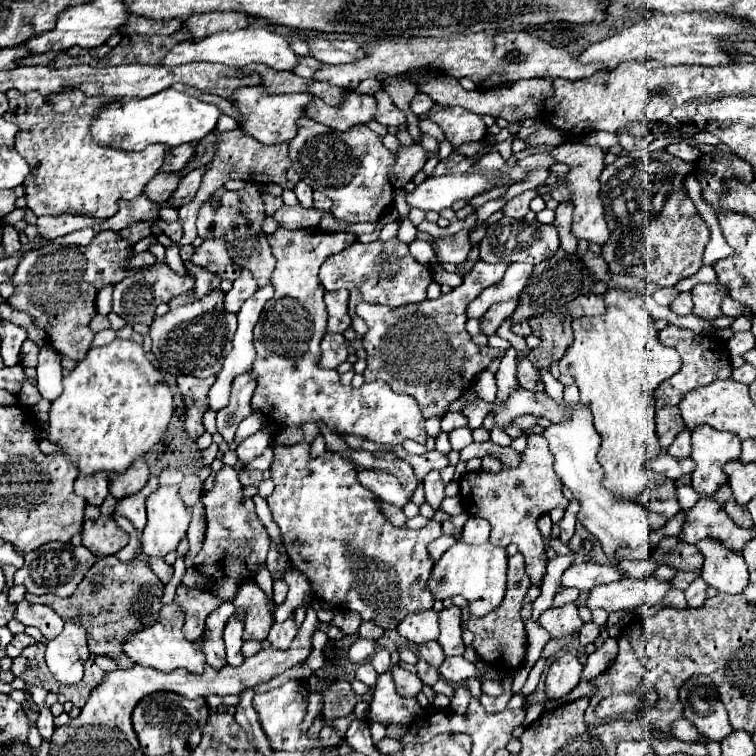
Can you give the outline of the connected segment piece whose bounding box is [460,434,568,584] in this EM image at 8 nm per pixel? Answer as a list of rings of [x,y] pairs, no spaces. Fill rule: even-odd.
[[[542,434],[530,436],[528,448],[522,452],[522,460],[516,468],[500,470],[496,474],[484,470],[466,472],[460,480],[460,498],[466,512],[490,522],[492,544],[500,544],[502,548],[508,544],[518,544],[518,550],[526,558],[526,574],[530,576],[532,584],[540,584],[548,560],[542,534],[536,526],[538,518],[554,508],[568,508],[568,498],[562,494],[562,482],[554,472],[554,456],[548,448],[548,440]]]

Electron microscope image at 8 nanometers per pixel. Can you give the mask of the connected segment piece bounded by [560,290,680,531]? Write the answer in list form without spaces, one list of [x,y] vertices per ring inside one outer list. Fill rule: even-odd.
[[[606,290],[604,300],[608,300],[608,312],[602,316],[584,316],[572,320],[574,344],[568,348],[564,358],[560,358],[560,372],[570,374],[580,388],[580,402],[588,404],[594,416],[594,428],[602,438],[598,450],[598,462],[604,468],[602,486],[608,488],[616,500],[640,502],[644,490],[652,496],[646,506],[648,522],[653,531],[666,525],[668,520],[680,510],[676,498],[676,486],[664,484],[662,478],[646,468],[646,460],[660,452],[656,422],[654,422],[654,390],[680,370],[680,354],[674,348],[666,348],[658,342],[658,330],[654,328],[652,316],[644,310],[644,294],[630,290]]]

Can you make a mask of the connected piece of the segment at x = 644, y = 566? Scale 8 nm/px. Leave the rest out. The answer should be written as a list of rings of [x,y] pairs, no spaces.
[[[652,556],[646,558],[646,560],[622,560],[618,566],[624,568],[624,572],[628,572],[630,578],[650,576],[658,568],[658,564],[656,564],[656,560]]]

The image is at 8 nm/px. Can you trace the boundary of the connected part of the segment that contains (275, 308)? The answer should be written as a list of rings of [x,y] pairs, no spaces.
[[[278,228],[272,236],[268,236],[272,254],[276,258],[276,268],[272,272],[272,284],[276,288],[276,294],[272,300],[266,302],[262,316],[254,328],[254,348],[256,348],[256,360],[252,366],[252,372],[256,374],[256,392],[252,396],[252,408],[264,412],[266,420],[276,426],[278,430],[294,428],[306,422],[322,422],[330,430],[336,430],[340,434],[354,434],[378,444],[402,444],[404,440],[412,438],[416,442],[426,442],[426,430],[424,430],[424,416],[416,404],[416,400],[408,394],[396,394],[384,380],[364,382],[360,388],[344,386],[340,382],[338,370],[326,370],[320,366],[320,340],[326,332],[326,304],[322,300],[324,286],[318,278],[318,270],[322,262],[344,250],[346,246],[356,242],[354,234],[322,234],[314,228],[302,228],[302,230],[286,230]]]

